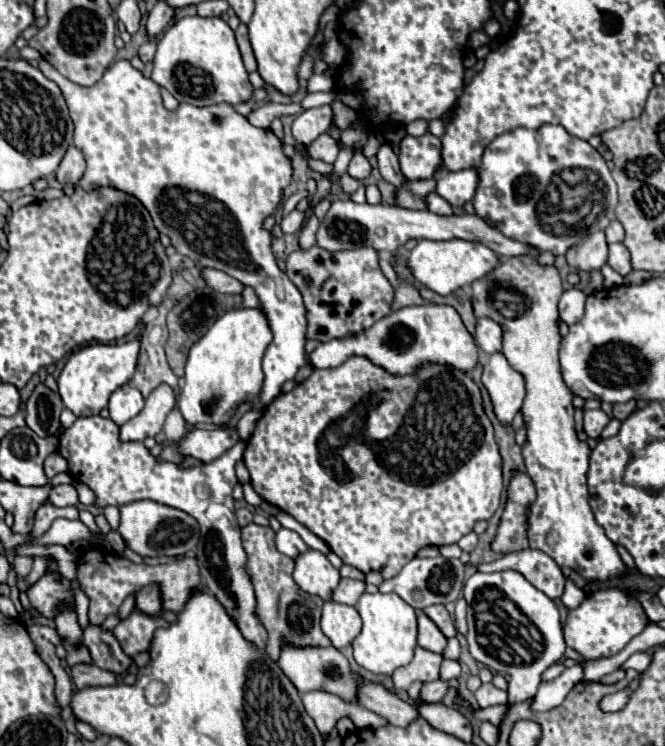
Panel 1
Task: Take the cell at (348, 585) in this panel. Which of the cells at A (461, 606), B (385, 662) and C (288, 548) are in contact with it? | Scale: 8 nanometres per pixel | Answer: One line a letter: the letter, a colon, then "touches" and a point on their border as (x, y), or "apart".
A: apart
B: touches (358, 598)
C: apart

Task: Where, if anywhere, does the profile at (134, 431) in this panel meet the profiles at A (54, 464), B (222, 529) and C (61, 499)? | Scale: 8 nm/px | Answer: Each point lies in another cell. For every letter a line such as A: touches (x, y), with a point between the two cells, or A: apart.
A: apart
B: touches (127, 441)
C: apart

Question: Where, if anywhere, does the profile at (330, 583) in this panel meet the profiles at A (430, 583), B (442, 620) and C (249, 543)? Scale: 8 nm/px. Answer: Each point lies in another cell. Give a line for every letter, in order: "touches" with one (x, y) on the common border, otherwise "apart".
A: apart
B: apart
C: touches (301, 588)

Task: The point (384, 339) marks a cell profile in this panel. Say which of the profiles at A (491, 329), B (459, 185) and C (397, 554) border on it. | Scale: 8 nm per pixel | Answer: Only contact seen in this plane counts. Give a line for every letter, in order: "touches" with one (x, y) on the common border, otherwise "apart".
A: touches (476, 343)
B: apart
C: touches (387, 369)

